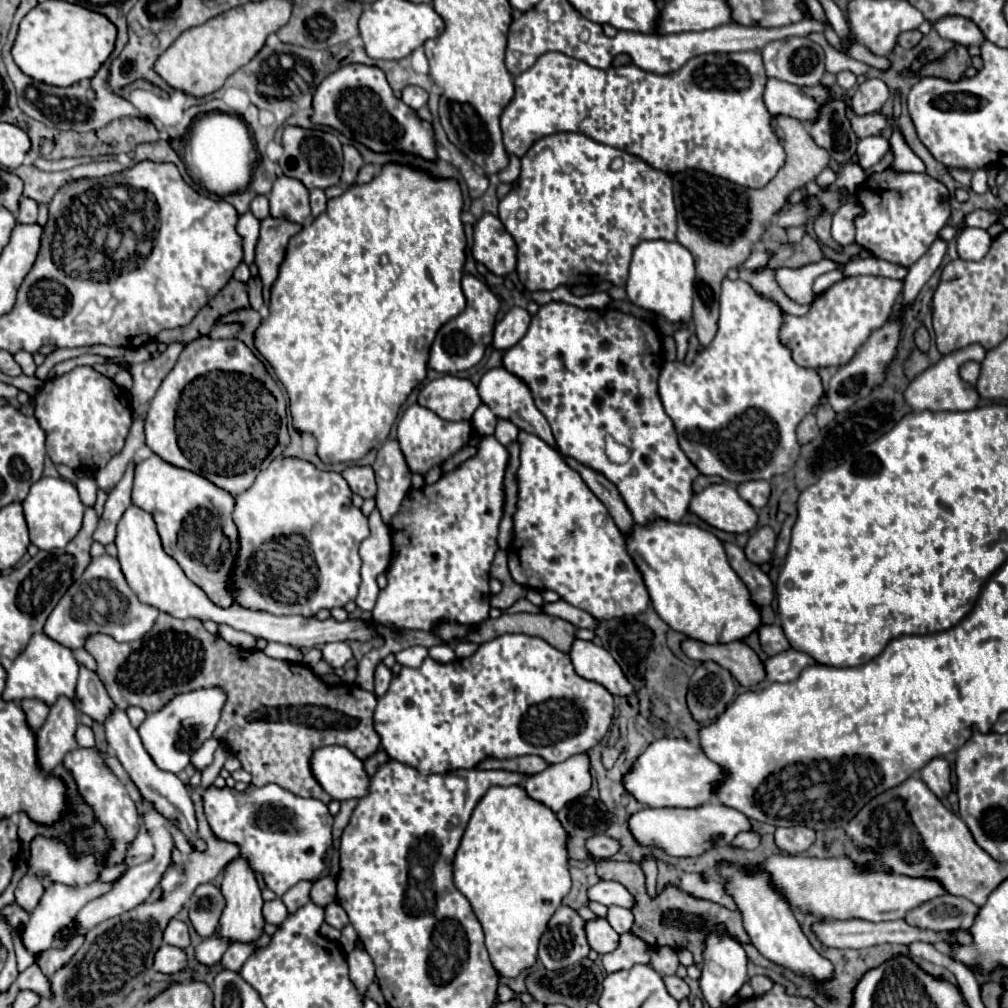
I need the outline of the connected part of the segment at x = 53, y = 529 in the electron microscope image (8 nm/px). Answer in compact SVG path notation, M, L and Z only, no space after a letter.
M42 477L30 487L28 497L22 501L24 517L30 529L30 541L38 549L58 549L76 537L82 527L84 505L76 493L76 487L60 477Z

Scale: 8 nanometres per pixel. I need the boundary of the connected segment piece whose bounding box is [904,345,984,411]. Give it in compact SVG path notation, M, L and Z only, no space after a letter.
M972 345L968 349L962 349L962 351L956 351L956 353L942 357L936 365L932 365L924 373L916 375L916 379L904 391L906 403L914 411L924 411L924 409L930 409L930 411L968 411L968 409L974 409L978 405L978 399L980 399L978 391L976 391L974 385L966 383L958 373L960 365L968 359L966 355L984 355L984 349Z

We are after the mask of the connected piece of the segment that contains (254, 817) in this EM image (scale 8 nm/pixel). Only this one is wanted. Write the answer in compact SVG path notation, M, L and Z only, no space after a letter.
M250 785L244 793L238 793L236 789L230 787L224 789L210 787L204 795L204 811L214 835L224 841L238 843L240 855L244 855L250 861L250 867L264 877L268 889L272 889L278 897L282 897L298 881L314 881L324 871L324 857L332 845L334 817L328 813L328 807L322 801L296 797L294 793L288 793L278 785L266 787Z

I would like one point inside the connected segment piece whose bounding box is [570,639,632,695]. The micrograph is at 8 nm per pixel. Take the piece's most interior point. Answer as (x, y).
(592, 662)

